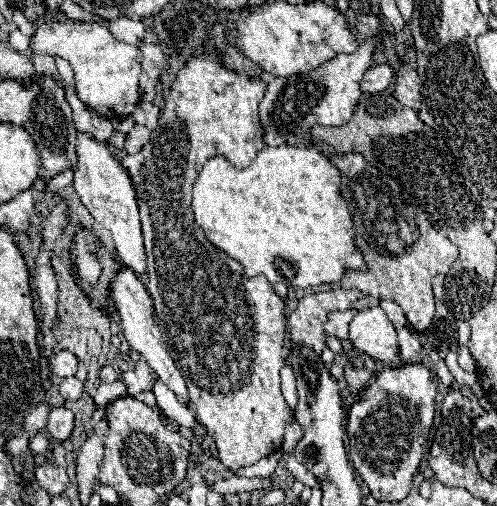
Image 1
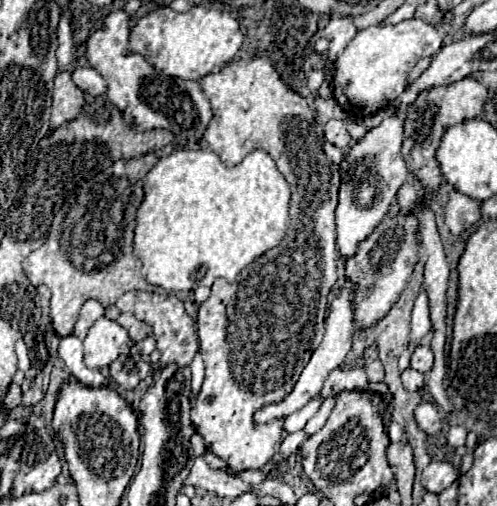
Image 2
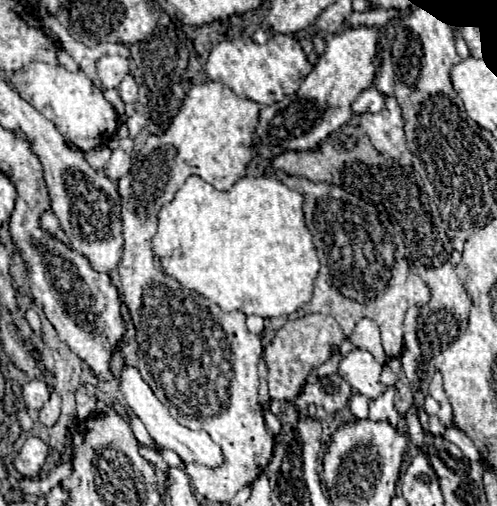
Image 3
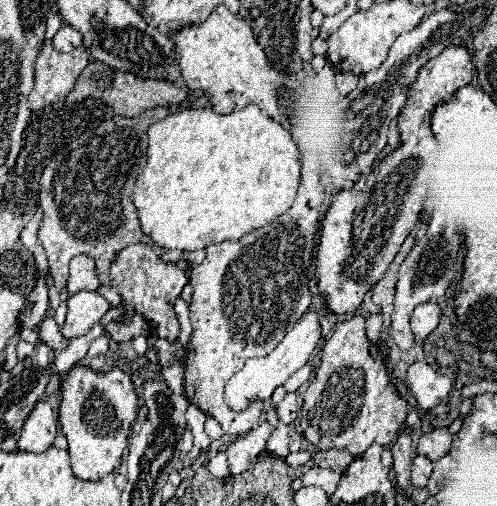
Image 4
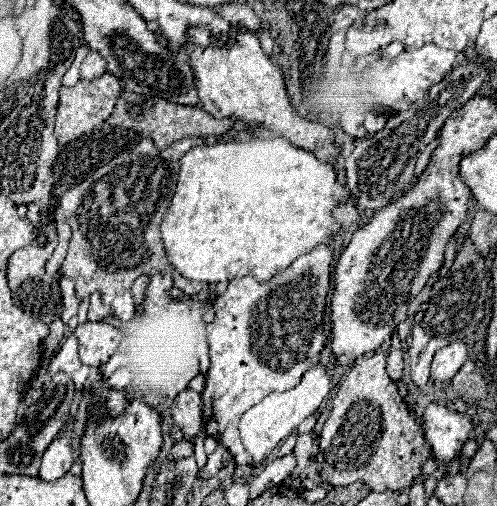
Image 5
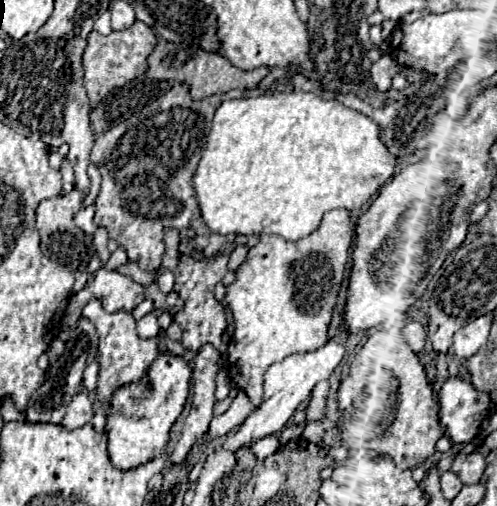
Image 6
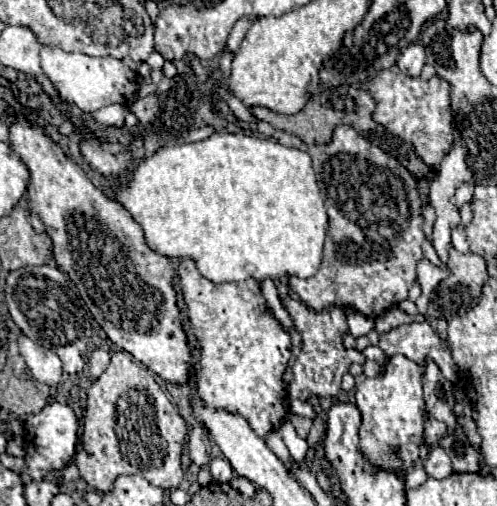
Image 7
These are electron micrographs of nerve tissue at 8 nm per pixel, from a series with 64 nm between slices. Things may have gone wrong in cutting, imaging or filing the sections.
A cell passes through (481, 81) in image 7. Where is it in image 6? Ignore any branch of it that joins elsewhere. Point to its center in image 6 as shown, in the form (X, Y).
(38, 92)

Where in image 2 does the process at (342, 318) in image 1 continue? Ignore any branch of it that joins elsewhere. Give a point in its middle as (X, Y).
(137, 331)

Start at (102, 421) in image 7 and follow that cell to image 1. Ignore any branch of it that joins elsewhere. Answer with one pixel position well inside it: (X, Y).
(143, 461)

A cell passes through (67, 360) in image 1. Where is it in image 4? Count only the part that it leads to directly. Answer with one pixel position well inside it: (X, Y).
(423, 320)

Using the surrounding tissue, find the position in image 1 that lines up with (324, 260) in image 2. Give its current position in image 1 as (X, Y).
(156, 261)

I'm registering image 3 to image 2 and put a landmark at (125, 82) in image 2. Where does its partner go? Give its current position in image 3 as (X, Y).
(325, 109)

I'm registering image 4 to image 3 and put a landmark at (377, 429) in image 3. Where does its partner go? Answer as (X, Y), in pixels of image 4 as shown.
(78, 367)

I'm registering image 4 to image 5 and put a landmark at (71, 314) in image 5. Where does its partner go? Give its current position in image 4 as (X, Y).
(50, 286)

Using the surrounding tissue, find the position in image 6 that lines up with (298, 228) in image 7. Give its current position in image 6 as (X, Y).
(226, 182)

